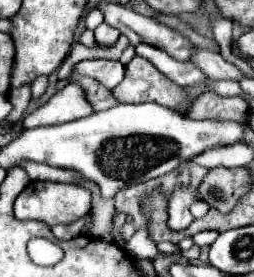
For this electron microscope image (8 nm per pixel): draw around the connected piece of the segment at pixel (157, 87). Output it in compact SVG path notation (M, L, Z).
M135 55L127 65L125 65L125 79L113 89L115 99L121 103L161 103L169 109L181 107L187 111L191 105L191 97L185 93L183 87L175 85L171 79L163 77L151 61Z

